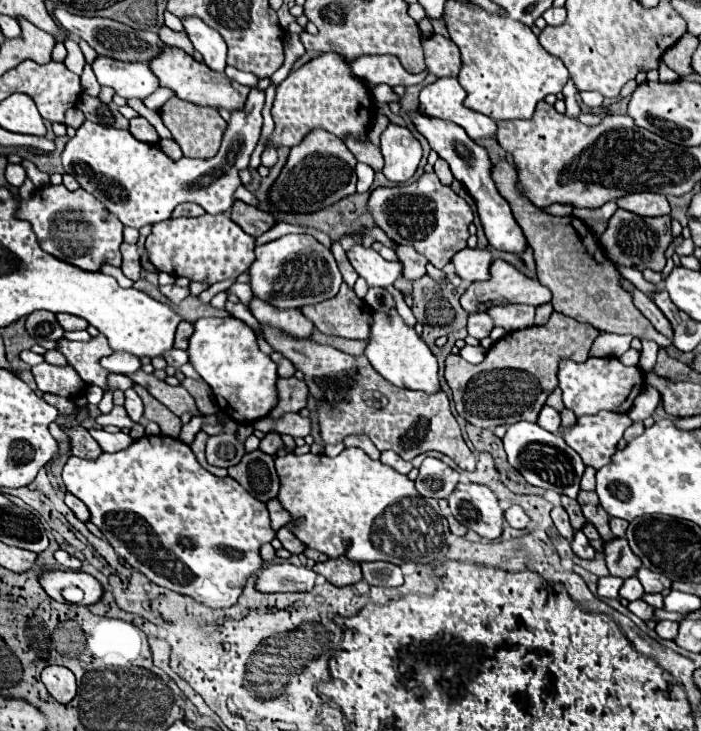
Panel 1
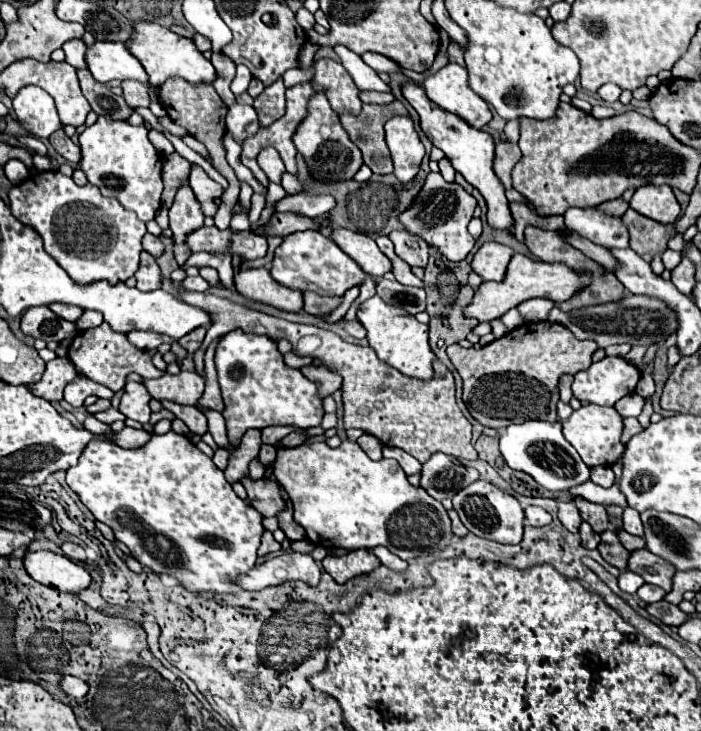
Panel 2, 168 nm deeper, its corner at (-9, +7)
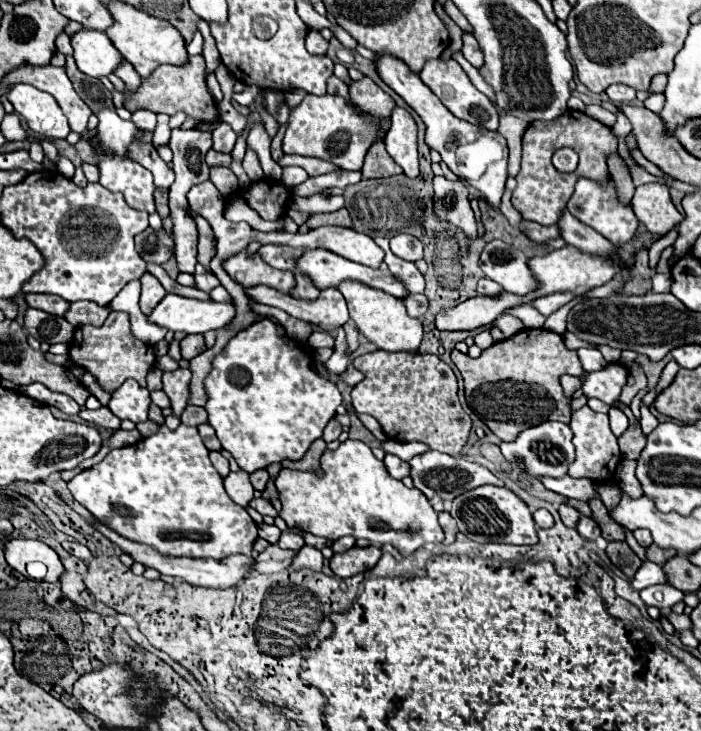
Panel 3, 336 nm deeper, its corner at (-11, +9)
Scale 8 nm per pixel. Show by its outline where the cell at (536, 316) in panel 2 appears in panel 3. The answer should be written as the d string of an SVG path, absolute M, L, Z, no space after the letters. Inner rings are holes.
M564 292L564 294L548 294L548 296L542 296L542 298L536 298L534 302L530 302L542 316L550 316L552 312L556 312L558 308L562 308L564 304L568 304L574 296Z

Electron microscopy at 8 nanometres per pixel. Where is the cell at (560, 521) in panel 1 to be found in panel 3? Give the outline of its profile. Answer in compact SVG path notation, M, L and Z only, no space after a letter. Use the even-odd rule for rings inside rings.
M560 504L558 506L558 512L560 512L560 518L562 522L568 526L568 528L576 528L578 524L578 518L580 518L580 512L568 504Z

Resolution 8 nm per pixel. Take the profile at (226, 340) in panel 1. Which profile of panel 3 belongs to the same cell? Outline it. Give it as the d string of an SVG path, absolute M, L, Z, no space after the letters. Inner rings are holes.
M268 318L238 332L214 358L212 372L204 382L208 392L208 402L204 408L208 412L208 424L214 426L222 448L236 458L242 470L254 472L272 462L282 462L284 458L302 458L312 440L322 436L328 420L336 414L338 404L342 404L342 396L336 384L312 372L310 362L310 354L292 344L286 336L278 336L274 322Z

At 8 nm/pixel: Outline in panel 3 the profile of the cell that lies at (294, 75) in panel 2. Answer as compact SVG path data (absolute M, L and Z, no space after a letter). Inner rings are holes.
M308 32L306 50L310 54L326 54L326 48L328 48L328 42L322 38L320 32Z

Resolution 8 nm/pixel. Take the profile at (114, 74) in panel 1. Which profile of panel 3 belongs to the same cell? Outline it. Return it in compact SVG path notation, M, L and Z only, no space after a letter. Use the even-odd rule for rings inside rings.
M82 30L70 40L78 68L90 78L108 76L124 62L122 54L118 48L114 48L112 40L104 32Z

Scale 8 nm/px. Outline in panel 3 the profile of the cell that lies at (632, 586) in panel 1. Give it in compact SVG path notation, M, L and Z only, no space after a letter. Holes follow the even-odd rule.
M668 584L648 586L648 588L640 590L640 596L642 596L642 600L644 600L648 606L656 606L656 608L660 608L660 610L672 608L674 604L678 604L680 600L684 600L684 592L680 592L678 588L672 588L672 586L668 586Z

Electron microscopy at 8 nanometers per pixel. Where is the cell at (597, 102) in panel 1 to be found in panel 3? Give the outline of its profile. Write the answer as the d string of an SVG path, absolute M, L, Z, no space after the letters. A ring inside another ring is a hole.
M612 84L606 88L606 94L608 98L614 102L614 104L624 104L624 102L634 102L636 100L636 92L624 84Z

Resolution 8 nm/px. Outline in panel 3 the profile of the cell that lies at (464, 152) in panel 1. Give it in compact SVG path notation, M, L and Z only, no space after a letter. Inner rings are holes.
M378 56L376 68L380 78L396 92L400 94L406 104L422 118L426 124L426 144L440 152L446 166L462 180L466 180L472 188L480 190L480 194L488 200L490 206L498 208L500 198L504 194L506 184L506 162L508 162L508 148L506 140L498 132L484 130L480 126L472 126L470 122L464 122L448 112L448 108L430 92L430 88L418 78L418 74L412 74L410 68L396 60L394 56Z

